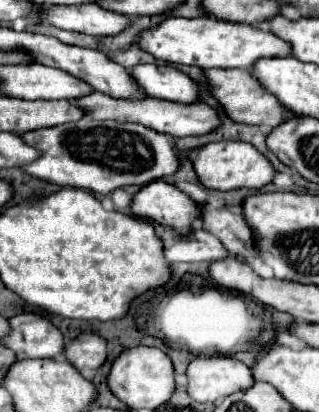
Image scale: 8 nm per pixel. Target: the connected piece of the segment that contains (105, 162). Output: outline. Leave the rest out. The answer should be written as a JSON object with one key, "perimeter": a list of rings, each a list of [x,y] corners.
{"perimeter":[[[82,117],[72,123],[34,129],[20,137],[40,151],[38,159],[22,165],[22,171],[48,183],[82,187],[100,195],[124,185],[146,185],[172,175],[178,169],[172,139],[138,123],[94,121],[90,117]]]}

